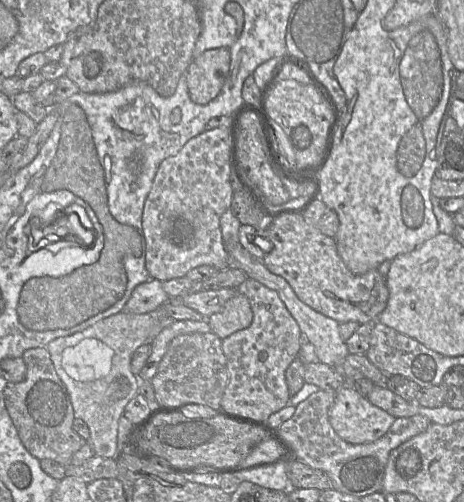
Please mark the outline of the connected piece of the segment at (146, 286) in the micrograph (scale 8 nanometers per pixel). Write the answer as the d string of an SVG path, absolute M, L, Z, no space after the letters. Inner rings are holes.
M150 279L139 284L131 294L124 311L134 314L147 314L159 310L170 300L162 287L162 282Z

